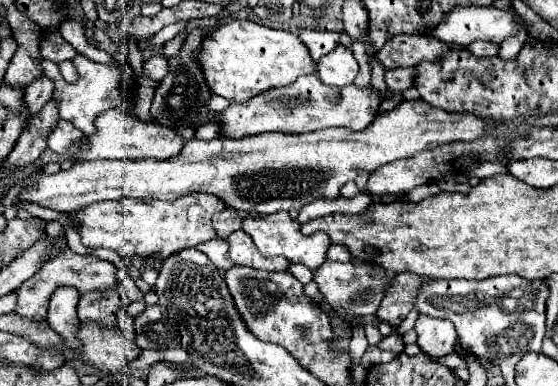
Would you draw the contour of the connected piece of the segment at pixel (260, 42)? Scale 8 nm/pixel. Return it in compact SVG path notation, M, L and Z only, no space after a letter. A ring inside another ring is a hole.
M247 19L217 27L201 45L199 65L203 67L211 91L235 103L243 103L273 87L291 85L301 75L317 73L317 63L297 35L269 29Z

